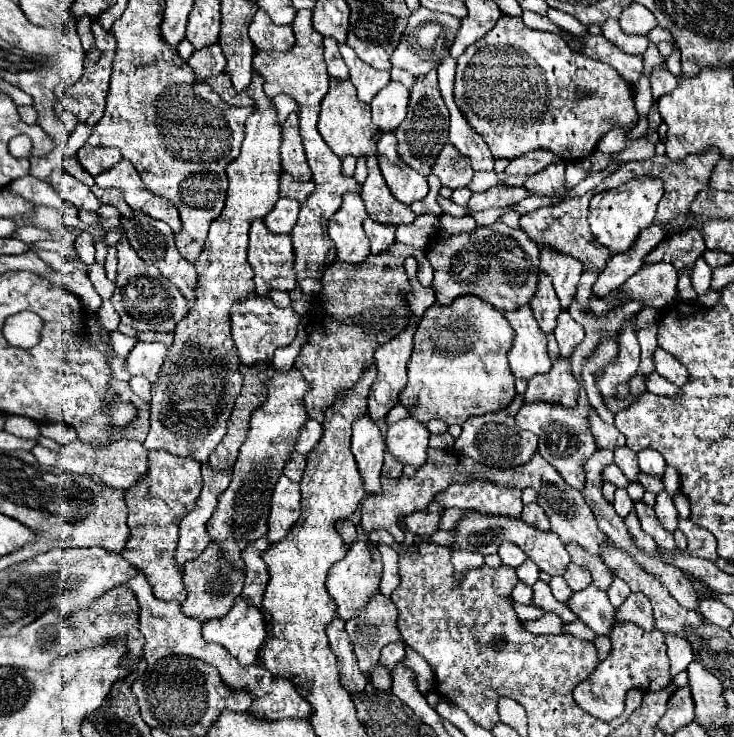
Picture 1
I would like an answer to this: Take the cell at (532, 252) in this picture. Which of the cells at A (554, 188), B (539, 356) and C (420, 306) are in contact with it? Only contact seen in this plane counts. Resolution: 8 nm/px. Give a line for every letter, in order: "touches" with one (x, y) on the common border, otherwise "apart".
A: apart
B: touches (517, 309)
C: touches (433, 294)

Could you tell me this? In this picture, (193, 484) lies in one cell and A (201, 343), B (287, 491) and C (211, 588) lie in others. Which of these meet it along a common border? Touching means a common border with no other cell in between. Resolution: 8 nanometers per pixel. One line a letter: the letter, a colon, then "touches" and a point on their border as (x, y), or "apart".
A: touches (164, 451)
B: apart
C: touches (184, 586)

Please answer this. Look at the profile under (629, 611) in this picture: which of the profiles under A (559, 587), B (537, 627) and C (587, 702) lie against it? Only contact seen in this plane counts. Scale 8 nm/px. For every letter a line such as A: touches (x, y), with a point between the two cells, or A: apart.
A: apart
B: apart
C: touches (637, 624)

